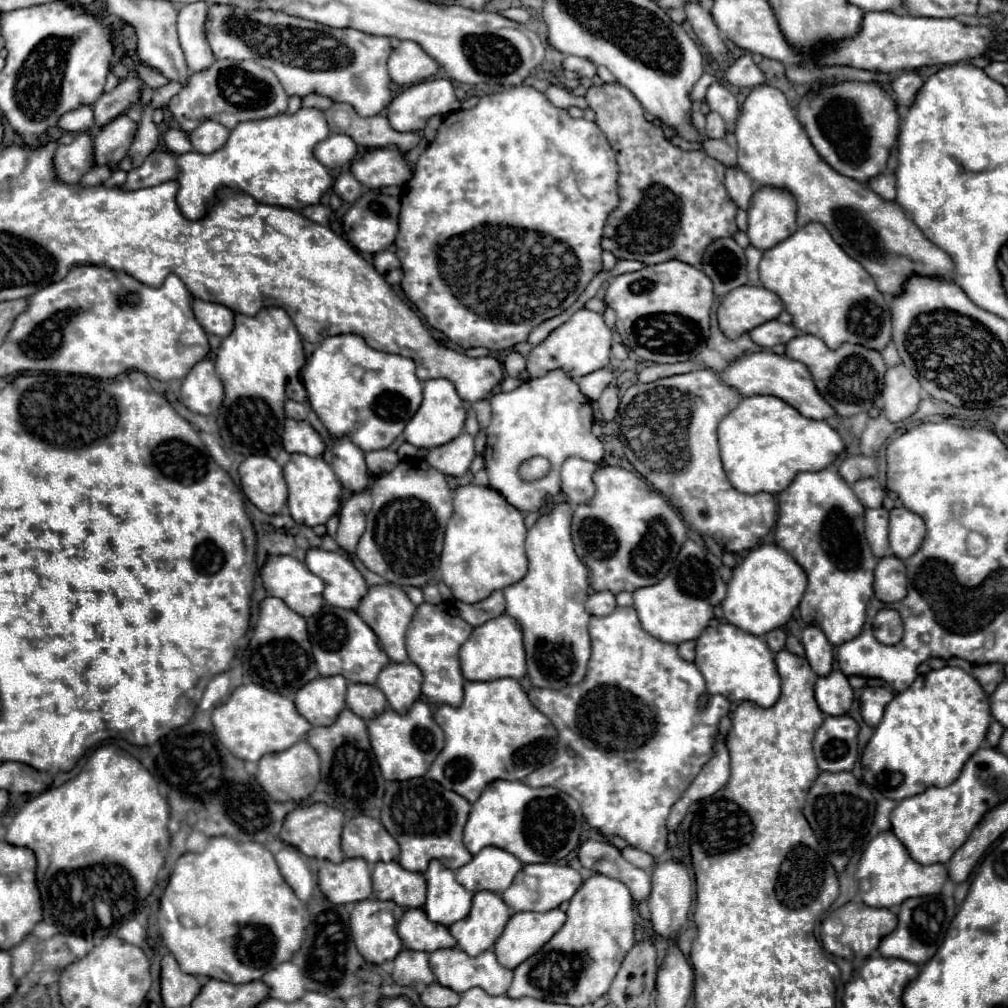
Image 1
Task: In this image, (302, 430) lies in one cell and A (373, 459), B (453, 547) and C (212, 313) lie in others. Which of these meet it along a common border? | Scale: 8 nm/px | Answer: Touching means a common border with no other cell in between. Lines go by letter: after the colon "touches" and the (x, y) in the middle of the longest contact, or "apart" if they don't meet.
A: apart
B: apart
C: apart

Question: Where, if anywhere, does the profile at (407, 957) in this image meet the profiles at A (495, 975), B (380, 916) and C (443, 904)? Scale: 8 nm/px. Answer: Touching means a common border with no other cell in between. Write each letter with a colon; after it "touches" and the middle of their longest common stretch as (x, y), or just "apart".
A: touches (430, 968)
B: touches (395, 956)
C: apart

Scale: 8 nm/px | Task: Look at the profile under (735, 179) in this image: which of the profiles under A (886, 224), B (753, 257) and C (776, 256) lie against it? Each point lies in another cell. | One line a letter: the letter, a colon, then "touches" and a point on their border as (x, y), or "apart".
A: touches (745, 173)
B: apart
C: apart

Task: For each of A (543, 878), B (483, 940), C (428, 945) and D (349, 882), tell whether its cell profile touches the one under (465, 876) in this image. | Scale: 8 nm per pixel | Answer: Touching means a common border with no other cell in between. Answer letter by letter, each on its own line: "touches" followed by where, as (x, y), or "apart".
A: touches (512, 880)
B: touches (487, 890)
C: apart
D: apart

